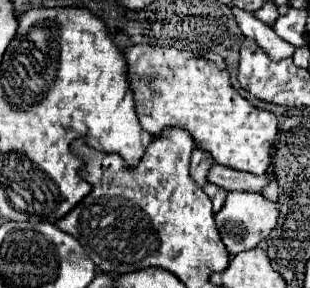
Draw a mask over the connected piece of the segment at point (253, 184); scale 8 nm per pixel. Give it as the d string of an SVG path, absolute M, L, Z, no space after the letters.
M214 163L208 171L208 183L214 183L226 191L258 191L258 193L262 193L266 183L270 183L270 177L272 177L270 173L252 175L252 173L234 171L230 167L222 167L218 163Z

